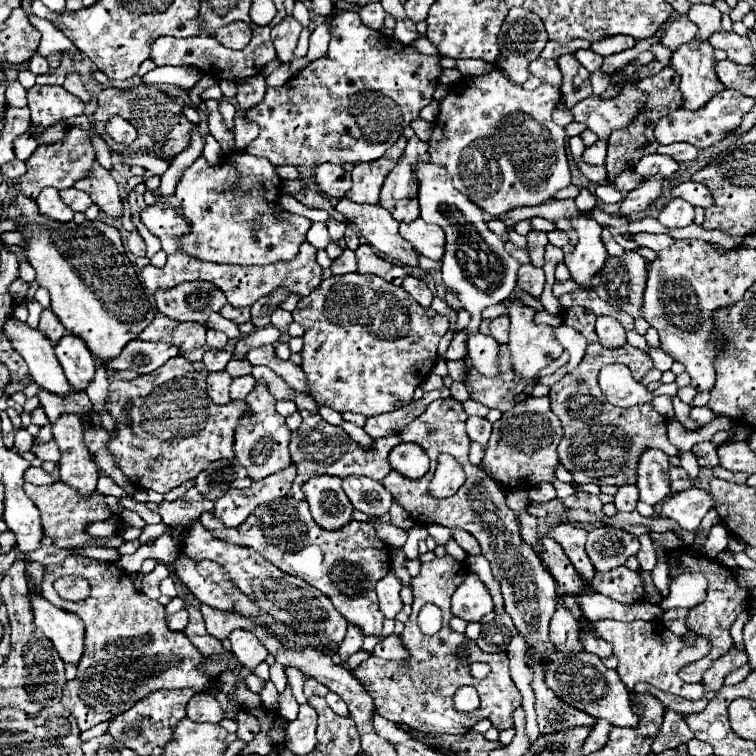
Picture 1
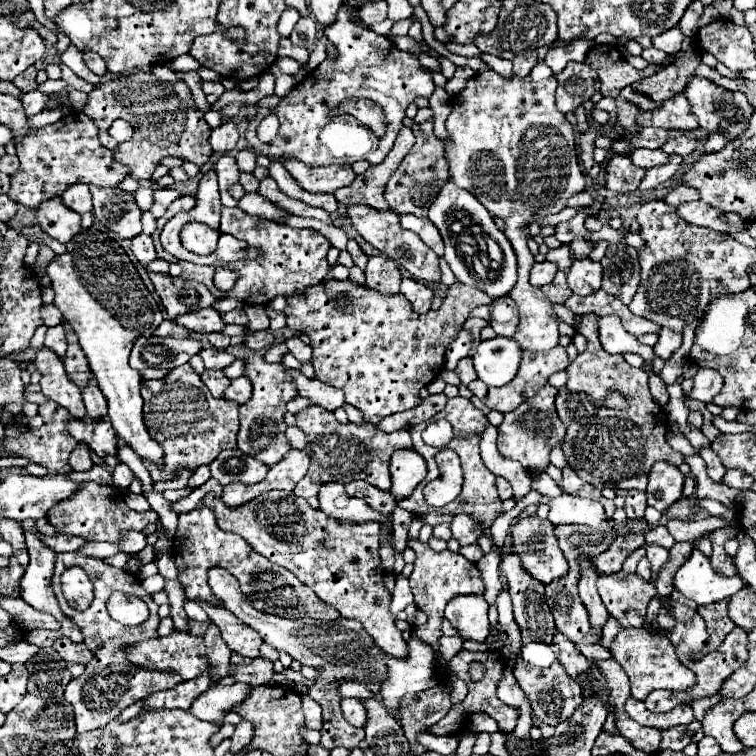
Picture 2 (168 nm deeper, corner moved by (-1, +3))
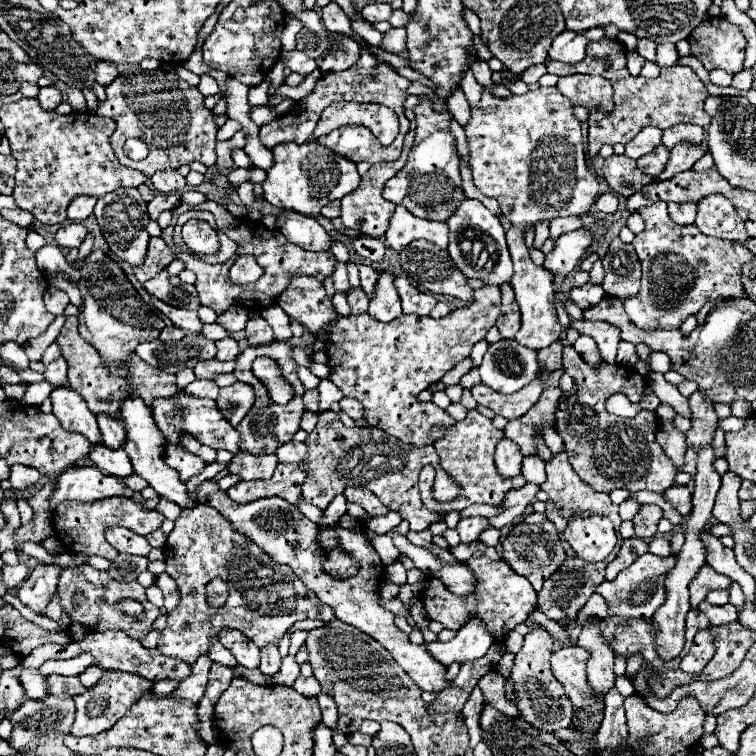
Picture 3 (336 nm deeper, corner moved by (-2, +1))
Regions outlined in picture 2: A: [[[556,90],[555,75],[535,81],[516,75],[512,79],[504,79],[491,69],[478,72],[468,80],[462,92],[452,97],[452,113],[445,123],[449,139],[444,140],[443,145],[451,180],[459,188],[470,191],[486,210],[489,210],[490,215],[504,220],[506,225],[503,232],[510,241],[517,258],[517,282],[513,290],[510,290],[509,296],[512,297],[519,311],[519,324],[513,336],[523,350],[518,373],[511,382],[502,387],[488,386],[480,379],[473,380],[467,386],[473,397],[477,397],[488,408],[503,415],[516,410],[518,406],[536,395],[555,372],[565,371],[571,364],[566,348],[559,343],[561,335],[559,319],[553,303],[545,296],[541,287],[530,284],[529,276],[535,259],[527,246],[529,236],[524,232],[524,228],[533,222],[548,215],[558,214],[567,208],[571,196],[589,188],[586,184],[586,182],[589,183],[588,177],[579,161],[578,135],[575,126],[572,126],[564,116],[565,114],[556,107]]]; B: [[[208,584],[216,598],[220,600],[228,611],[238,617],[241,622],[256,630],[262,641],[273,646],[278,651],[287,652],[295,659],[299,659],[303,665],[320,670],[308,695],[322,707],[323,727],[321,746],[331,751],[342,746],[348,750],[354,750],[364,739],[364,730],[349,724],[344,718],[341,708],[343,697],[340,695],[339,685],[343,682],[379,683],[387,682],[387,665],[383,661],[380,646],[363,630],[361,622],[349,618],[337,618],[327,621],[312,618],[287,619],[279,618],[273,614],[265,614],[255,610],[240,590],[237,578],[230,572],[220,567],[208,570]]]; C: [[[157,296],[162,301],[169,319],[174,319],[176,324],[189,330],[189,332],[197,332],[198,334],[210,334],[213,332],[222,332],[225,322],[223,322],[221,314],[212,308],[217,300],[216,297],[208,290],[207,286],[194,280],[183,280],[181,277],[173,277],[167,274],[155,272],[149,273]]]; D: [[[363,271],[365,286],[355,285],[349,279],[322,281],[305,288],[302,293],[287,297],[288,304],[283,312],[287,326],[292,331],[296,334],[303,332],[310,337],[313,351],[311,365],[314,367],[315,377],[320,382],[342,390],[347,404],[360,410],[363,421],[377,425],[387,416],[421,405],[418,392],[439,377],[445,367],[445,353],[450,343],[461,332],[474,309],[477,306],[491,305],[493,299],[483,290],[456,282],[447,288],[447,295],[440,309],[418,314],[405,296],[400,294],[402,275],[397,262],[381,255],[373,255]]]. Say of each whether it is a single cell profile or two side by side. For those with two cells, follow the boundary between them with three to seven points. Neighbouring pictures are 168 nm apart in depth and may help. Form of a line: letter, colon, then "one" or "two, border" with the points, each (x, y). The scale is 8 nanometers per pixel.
A: two, border (559, 343), (545, 350), (523, 351)
B: one
C: two, border (211, 307), (203, 307), (186, 313), (180, 313), (175, 319)
D: two, border (365, 285), (367, 288), (375, 289), (379, 293), (399, 293)

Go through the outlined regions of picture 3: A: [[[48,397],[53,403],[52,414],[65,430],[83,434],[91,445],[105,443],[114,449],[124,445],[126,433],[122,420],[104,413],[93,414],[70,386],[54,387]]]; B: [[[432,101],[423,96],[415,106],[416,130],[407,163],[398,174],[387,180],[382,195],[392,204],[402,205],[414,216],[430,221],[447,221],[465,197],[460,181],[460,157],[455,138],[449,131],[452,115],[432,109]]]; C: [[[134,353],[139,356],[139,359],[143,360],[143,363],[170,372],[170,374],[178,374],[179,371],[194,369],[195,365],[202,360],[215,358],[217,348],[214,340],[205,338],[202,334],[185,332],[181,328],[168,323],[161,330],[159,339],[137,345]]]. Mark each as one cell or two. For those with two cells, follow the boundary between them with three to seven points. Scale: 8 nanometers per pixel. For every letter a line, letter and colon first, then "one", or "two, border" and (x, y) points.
A: two, border (96, 415), (97, 427), (103, 442)
B: one
C: two, border (186, 332), (184, 336), (175, 340), (164, 341), (159, 339)

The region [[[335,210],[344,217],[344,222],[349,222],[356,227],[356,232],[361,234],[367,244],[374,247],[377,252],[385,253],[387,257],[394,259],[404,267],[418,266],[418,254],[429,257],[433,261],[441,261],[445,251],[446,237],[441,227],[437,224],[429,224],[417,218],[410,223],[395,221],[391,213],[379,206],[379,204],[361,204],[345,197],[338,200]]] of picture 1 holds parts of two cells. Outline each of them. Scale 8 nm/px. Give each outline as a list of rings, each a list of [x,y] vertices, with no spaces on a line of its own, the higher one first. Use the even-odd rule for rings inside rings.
[[[345,197],[338,200],[335,210],[356,227],[367,244],[377,252],[385,253],[404,267],[418,266],[416,249],[399,234],[400,222],[395,221],[391,213],[379,204],[361,204]]]
[[[417,218],[410,223],[400,223],[399,234],[420,254],[433,261],[441,261],[445,251],[446,237],[441,227]]]

